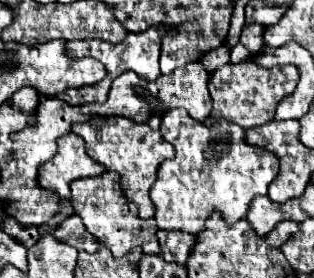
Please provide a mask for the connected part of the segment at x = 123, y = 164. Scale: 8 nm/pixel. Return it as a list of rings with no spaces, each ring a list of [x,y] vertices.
[[[144,88],[140,90],[140,97],[147,100],[151,108],[151,116],[146,124],[136,124],[134,120],[124,118],[124,116],[108,116],[104,120],[100,120],[100,116],[96,116],[96,120],[86,120],[86,124],[74,124],[72,132],[78,134],[86,142],[86,154],[92,160],[102,164],[108,172],[118,174],[120,190],[124,190],[124,196],[128,202],[138,206],[138,210],[140,210],[138,216],[152,218],[154,208],[152,208],[148,190],[156,182],[156,172],[158,172],[160,164],[164,160],[172,158],[176,152],[174,152],[172,144],[160,136],[158,126],[160,126],[160,118],[162,118],[164,110],[156,111],[158,99]]]

